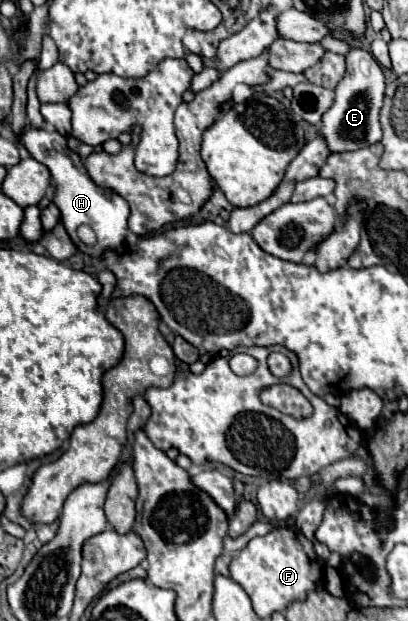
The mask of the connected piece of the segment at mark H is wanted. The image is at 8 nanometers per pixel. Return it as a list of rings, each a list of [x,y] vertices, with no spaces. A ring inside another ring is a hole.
[[[29,128],[29,130],[25,130],[21,134],[21,144],[29,150],[29,154],[37,162],[41,162],[41,164],[45,164],[49,168],[49,172],[53,176],[53,184],[55,184],[53,202],[61,210],[61,222],[63,222],[67,234],[71,236],[71,240],[75,242],[75,246],[81,248],[83,252],[87,252],[89,256],[95,256],[95,258],[99,258],[107,250],[119,248],[123,244],[125,236],[127,236],[129,204],[119,194],[113,194],[111,190],[101,190],[99,186],[93,184],[93,180],[89,178],[89,174],[85,174],[81,158],[67,148],[65,136],[59,134],[59,132],[47,132],[47,130]],[[81,224],[87,224],[87,226],[91,226],[95,230],[97,244],[93,248],[79,246],[77,228]]]

